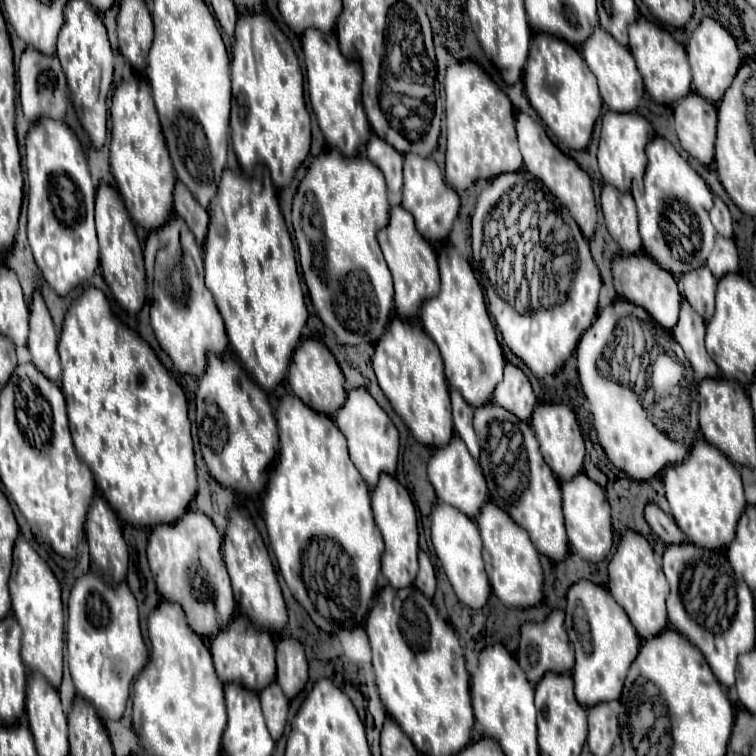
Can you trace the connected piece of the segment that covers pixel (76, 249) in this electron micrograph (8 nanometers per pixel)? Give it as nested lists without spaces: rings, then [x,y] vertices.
[[[43,117],[27,133],[27,179],[29,179],[29,223],[27,235],[37,267],[47,283],[67,295],[89,279],[99,261],[97,233],[93,225],[93,181],[83,147],[63,121]]]

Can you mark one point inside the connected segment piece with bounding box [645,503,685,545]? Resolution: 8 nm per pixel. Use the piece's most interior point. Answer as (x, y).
(662, 523)

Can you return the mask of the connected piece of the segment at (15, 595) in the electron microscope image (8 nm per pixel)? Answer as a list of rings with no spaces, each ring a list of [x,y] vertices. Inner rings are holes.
[[[17,537],[13,549],[13,571],[9,579],[13,613],[23,629],[21,657],[29,671],[39,671],[53,687],[59,687],[63,676],[63,643],[65,643],[65,613],[61,601],[61,585],[51,567],[33,549],[29,539]]]

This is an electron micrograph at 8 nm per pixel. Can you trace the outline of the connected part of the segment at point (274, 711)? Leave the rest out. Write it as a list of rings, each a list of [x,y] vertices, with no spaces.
[[[273,681],[265,689],[259,691],[261,707],[263,707],[263,717],[267,721],[271,737],[277,741],[283,735],[285,723],[287,723],[287,711],[289,711],[289,699],[281,691],[279,683]]]

